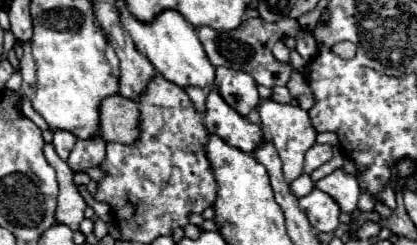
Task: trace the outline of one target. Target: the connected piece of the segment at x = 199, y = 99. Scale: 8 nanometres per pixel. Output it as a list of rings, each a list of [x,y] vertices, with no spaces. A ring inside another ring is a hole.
[[[185,88],[185,92],[187,92],[189,98],[193,100],[195,108],[197,108],[199,112],[205,112],[205,90],[201,90],[201,88]]]

